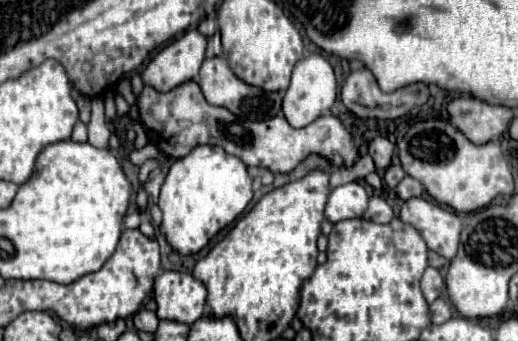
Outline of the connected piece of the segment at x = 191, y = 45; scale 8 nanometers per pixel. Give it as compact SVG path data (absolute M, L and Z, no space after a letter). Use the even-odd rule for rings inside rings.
M188 30L150 60L142 72L142 80L160 92L168 92L198 74L204 52L206 38L198 30Z

